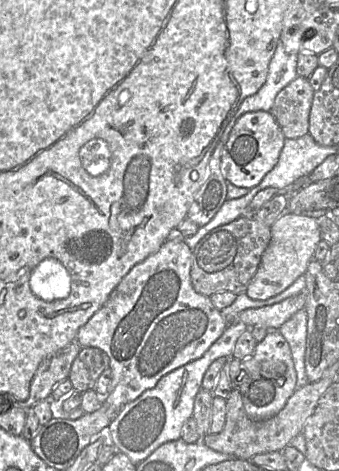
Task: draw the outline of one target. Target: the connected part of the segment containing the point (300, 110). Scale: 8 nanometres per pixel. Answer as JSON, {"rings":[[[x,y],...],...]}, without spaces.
{"rings":[[[298,76],[276,96],[270,112],[285,138],[296,139],[308,133],[314,93],[309,80]]]}

